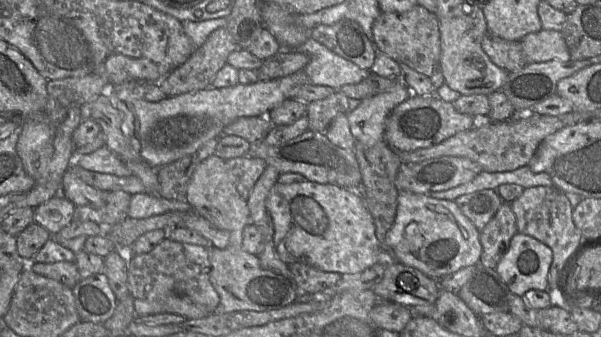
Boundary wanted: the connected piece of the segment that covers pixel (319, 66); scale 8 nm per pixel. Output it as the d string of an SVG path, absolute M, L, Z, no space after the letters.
M313 37L294 51L308 56L309 62L303 71L309 83L315 86L328 86L338 91L344 85L358 84L370 75L370 70L340 57Z

